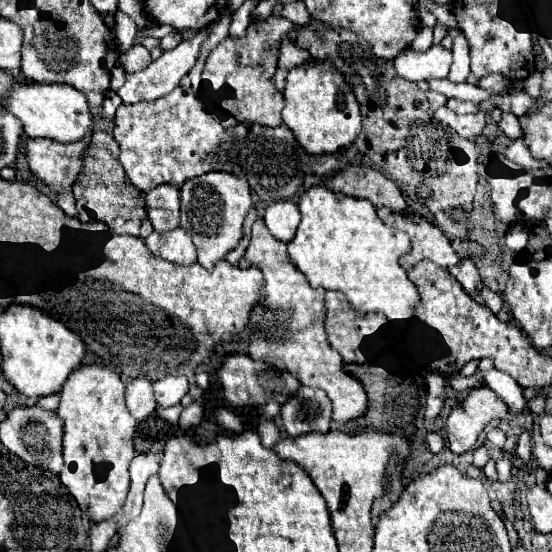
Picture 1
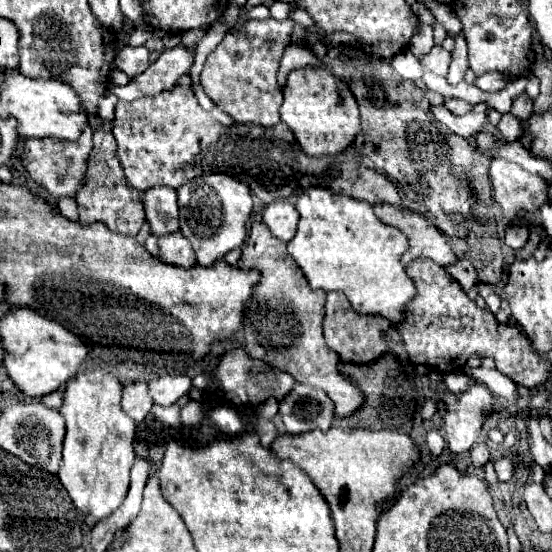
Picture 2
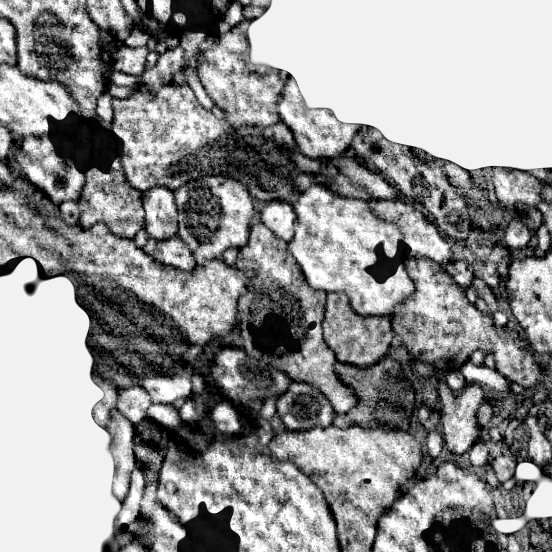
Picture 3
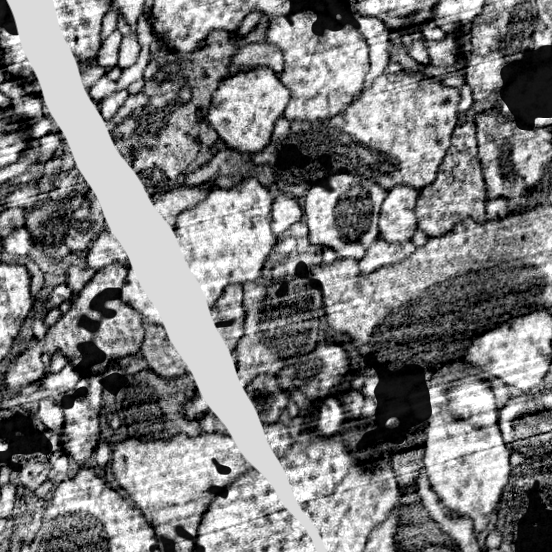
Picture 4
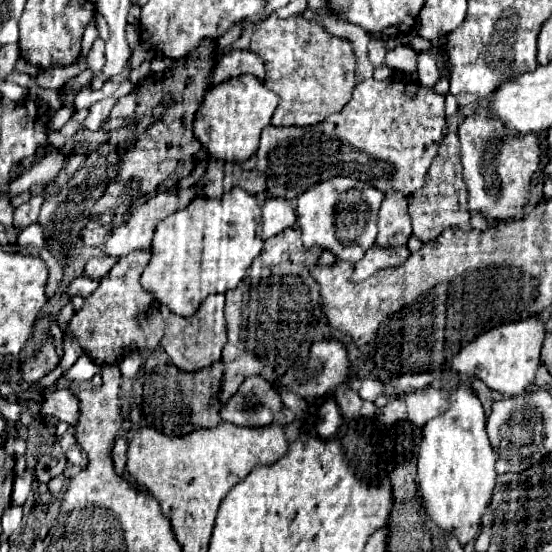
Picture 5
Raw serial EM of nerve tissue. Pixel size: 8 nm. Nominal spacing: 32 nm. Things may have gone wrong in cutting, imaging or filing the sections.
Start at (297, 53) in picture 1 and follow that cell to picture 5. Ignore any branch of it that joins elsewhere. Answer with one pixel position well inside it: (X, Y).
(237, 63)

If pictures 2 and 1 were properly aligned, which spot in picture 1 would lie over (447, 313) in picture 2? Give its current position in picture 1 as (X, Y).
(447, 313)

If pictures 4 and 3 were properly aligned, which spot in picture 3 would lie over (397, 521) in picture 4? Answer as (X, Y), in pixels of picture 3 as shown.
(157, 523)

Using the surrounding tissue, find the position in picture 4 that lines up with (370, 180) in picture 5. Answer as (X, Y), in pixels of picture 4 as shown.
(376, 177)

